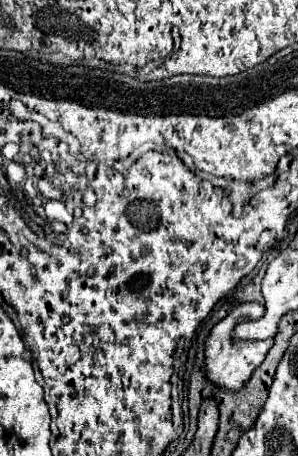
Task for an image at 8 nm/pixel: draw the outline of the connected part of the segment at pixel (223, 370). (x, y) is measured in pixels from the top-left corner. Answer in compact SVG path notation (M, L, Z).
M244 302L238 304L224 320L220 320L210 336L206 338L206 376L208 380L216 382L218 386L226 388L226 390L240 390L246 380L252 376L254 368L260 366L260 362L266 358L268 348L272 348L274 340L232 340L232 330L238 322L250 322L250 320L258 320L264 316L264 306L260 306L258 302Z

